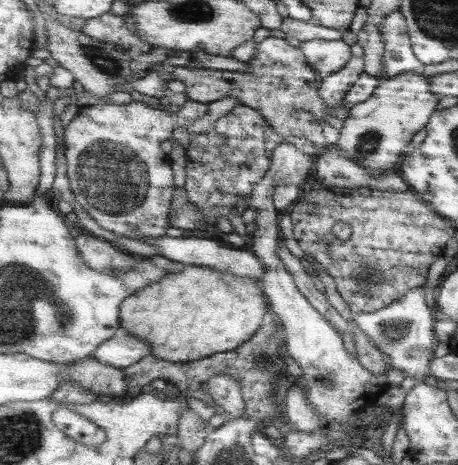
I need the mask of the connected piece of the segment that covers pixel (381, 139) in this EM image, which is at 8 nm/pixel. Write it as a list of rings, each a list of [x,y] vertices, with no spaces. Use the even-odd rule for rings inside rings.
[[[403,72],[378,83],[367,100],[349,108],[338,140],[332,147],[369,173],[386,175],[396,172],[399,160],[404,156],[402,148],[425,127],[436,110],[439,100],[429,91],[428,81],[418,73]]]

